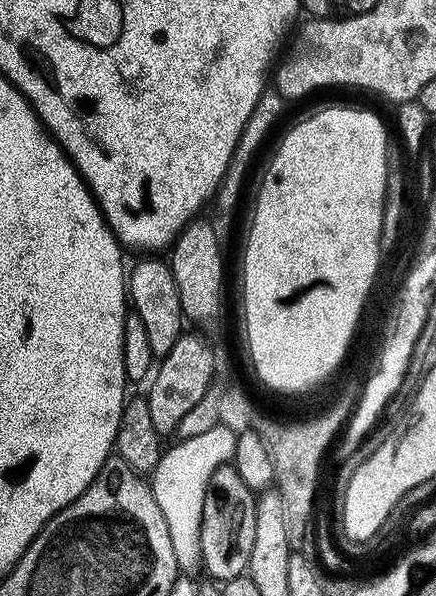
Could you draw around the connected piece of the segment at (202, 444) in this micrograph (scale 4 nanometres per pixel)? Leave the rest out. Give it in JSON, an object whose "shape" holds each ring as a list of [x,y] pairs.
{"shape":[[[218,423],[213,429],[195,438],[179,440],[174,448],[166,447],[161,453],[155,470],[151,473],[151,487],[163,518],[167,518],[167,530],[171,534],[171,550],[175,550],[175,562],[185,574],[193,574],[201,562],[201,519],[203,498],[207,494],[207,482],[220,464],[233,459],[238,433]]]}

